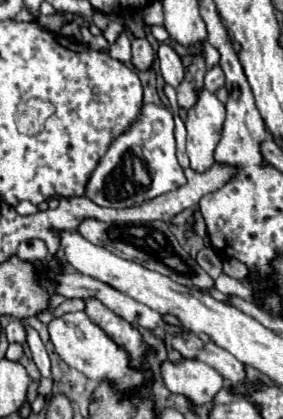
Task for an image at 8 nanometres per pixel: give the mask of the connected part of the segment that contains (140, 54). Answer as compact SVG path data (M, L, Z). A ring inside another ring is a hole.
M132 39L132 63L140 71L148 71L154 61L154 49L146 39Z

